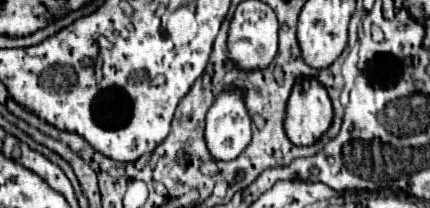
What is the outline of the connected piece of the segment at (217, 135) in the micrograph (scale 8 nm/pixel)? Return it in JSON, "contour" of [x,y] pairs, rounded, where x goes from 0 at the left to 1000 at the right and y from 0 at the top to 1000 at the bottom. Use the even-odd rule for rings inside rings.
{"contour":[[[521,428],[502,457],[493,514],[479,553],[479,697],[498,764],[507,774],[540,774],[549,764],[581,688],[586,649],[586,582],[577,553],[577,524],[567,505],[567,447],[563,428]]]}

